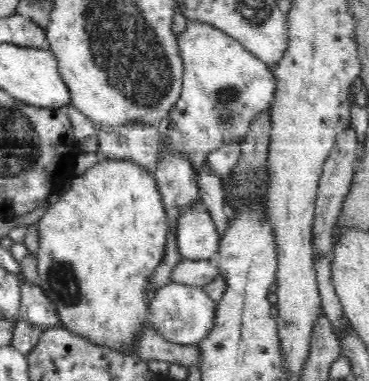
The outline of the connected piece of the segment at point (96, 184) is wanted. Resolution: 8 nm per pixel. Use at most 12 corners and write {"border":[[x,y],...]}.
{"border":[[102,157],[38,221],[63,327],[123,351],[167,213],[146,166]]}

